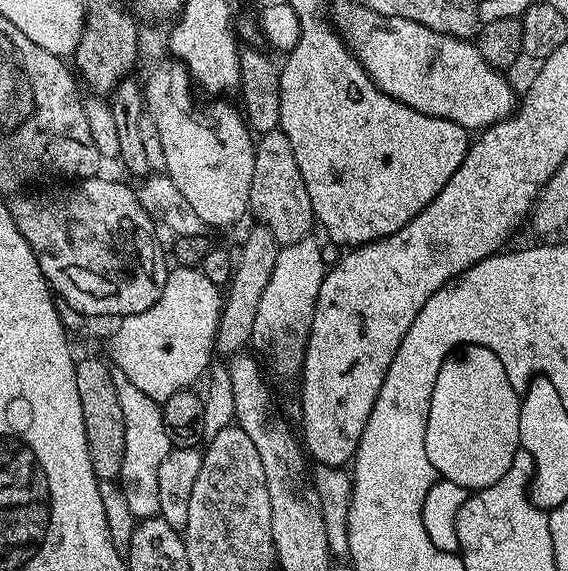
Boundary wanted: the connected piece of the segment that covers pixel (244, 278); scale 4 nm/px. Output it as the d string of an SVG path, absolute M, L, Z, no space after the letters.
M254 225L242 243L242 252L236 255L236 266L233 268L233 278L228 284L222 304L222 317L218 326L217 350L222 354L234 355L241 352L255 334L256 309L260 306L260 299L264 297L264 289L272 278L272 271L276 269L276 259L280 250L278 238L269 228Z

